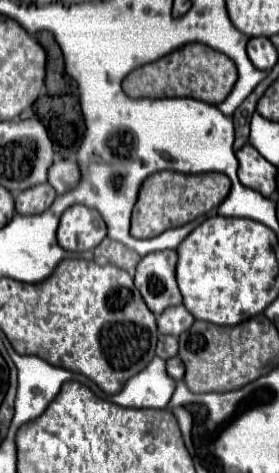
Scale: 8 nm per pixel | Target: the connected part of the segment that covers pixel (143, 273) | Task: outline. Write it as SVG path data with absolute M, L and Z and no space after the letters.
M161 250L151 252L141 258L135 272L135 286L141 292L145 304L153 314L161 314L169 306L177 306L183 302L183 296L175 278L177 252Z

